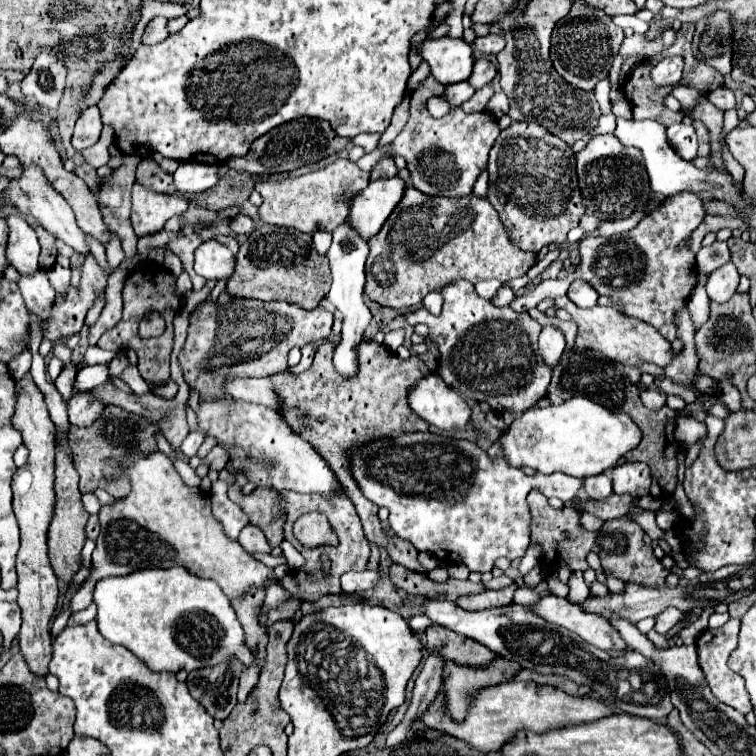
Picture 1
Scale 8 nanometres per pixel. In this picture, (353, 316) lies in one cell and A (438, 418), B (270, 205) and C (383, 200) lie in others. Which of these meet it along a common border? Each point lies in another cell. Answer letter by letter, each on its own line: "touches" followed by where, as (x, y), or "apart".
A: apart
B: touches (338, 227)
C: touches (355, 231)

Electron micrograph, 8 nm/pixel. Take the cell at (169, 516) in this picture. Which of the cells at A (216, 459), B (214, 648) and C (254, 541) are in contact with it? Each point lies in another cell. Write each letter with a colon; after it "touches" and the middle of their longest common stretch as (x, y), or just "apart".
A: apart
B: touches (163, 568)
C: touches (242, 547)

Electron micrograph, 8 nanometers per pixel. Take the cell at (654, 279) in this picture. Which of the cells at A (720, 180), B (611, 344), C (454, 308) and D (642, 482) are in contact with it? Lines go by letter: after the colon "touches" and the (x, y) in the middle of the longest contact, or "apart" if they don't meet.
A: touches (682, 191)
B: touches (641, 321)
C: touches (516, 309)
D: apart

